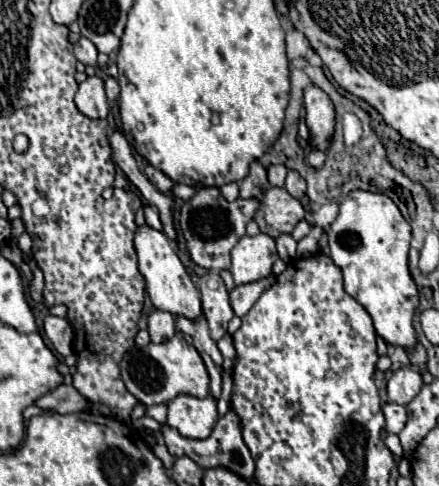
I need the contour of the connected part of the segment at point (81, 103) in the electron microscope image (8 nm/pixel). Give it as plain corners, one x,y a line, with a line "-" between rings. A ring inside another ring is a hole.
88,77
80,83
78,93
74,97
78,111
90,119
106,119
108,117
108,99
104,93
104,81
100,77

